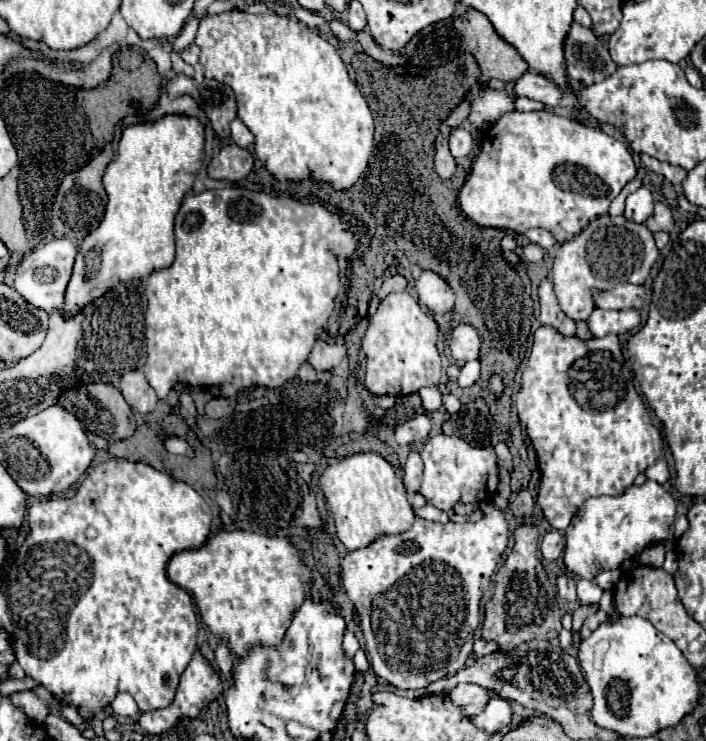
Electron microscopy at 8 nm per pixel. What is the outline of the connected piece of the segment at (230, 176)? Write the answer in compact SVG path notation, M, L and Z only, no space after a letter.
M229 144L223 146L219 154L213 156L207 172L209 178L213 180L229 180L229 182L239 182L243 180L253 168L253 156L249 150Z

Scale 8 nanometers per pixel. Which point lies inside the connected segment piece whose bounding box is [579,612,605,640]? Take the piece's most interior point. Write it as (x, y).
(594, 620)

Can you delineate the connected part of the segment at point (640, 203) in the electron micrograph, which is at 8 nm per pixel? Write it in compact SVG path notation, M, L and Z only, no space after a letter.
M639 188L637 192L633 192L631 196L627 196L625 202L625 212L623 216L629 222L645 222L649 216L653 214L653 196L647 188Z

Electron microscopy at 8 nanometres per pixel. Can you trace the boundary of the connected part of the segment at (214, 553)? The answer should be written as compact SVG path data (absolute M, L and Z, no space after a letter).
M221 530L201 548L175 554L167 574L195 598L211 636L227 642L237 658L245 658L255 646L279 646L295 610L309 598L313 586L311 568L291 538L243 530Z

